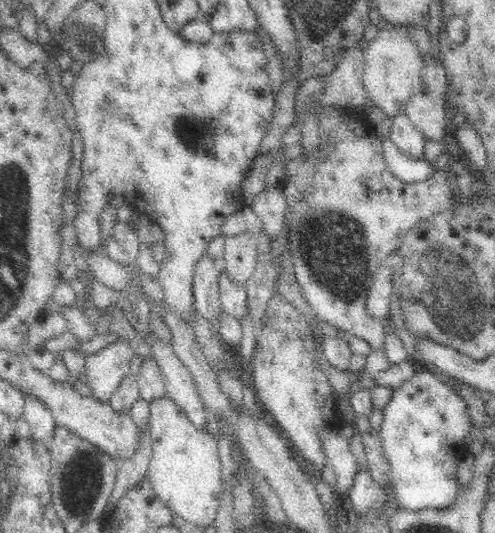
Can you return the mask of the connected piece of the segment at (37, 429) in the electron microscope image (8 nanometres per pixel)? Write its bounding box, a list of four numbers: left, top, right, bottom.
[24,395,55,446]

